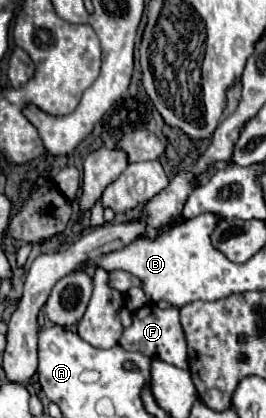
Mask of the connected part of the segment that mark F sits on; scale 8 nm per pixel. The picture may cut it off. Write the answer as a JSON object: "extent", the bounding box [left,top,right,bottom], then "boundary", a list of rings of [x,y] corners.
{"extent":[120,303,188,369],"boundary":[[[148,303],[140,307],[138,311],[132,313],[132,325],[124,329],[120,337],[120,345],[128,351],[140,351],[152,359],[166,361],[170,365],[176,365],[180,369],[188,369],[188,359],[186,359],[186,339],[184,331],[180,327],[180,315],[176,307],[170,309],[160,309],[154,303]]]}

